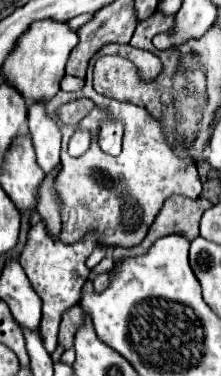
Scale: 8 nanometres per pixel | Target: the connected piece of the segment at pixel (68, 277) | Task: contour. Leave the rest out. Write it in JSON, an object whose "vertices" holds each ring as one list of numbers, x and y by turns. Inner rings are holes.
{"vertices":[[44,221,32,225,32,229,28,231,28,243,22,251,20,265,24,267,32,289,42,299,40,331,42,331,42,341,44,341,44,347,48,349,48,353,54,353,54,349,58,345,58,327,62,321,62,313,80,303,82,289,90,277,86,259,94,251,94,247,96,247,96,233,88,233,76,243,62,243,58,237,52,237,48,233]]}

